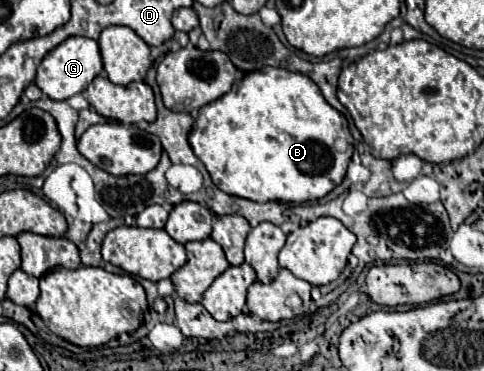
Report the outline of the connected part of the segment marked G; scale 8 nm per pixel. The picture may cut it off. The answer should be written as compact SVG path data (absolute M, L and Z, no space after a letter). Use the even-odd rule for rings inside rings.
M69 37L45 55L45 59L41 61L41 65L37 69L35 83L51 99L63 101L63 99L69 99L73 95L81 93L101 73L103 73L103 63L101 63L97 41L93 41L89 37Z

